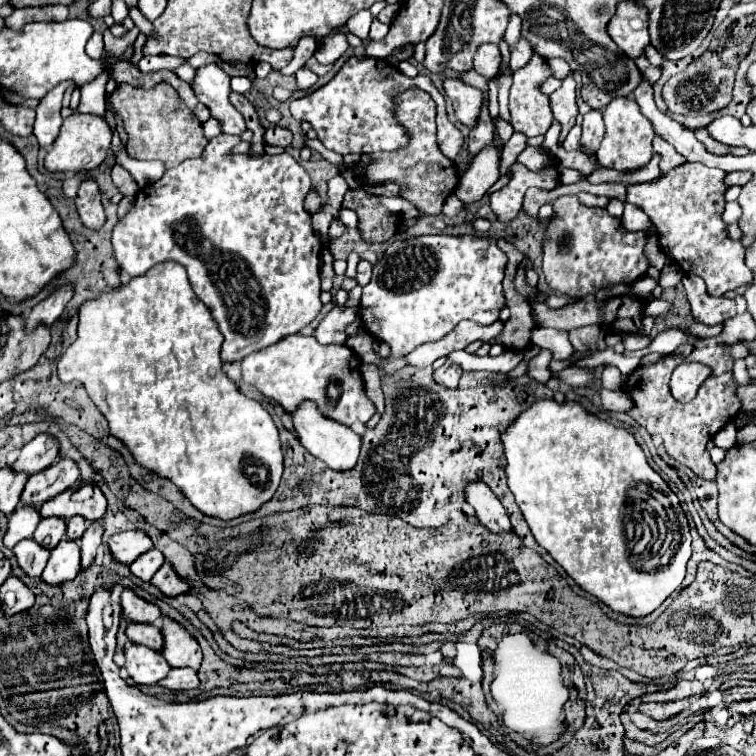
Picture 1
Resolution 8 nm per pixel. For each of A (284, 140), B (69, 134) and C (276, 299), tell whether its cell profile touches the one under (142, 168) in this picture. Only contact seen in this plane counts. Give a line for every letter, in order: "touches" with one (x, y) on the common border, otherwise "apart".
A: apart
B: touches (110, 141)
C: touches (154, 181)

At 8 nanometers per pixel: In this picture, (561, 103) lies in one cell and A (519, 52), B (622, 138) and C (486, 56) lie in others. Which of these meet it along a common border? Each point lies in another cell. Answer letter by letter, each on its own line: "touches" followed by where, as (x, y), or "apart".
A: apart
B: apart
C: apart

